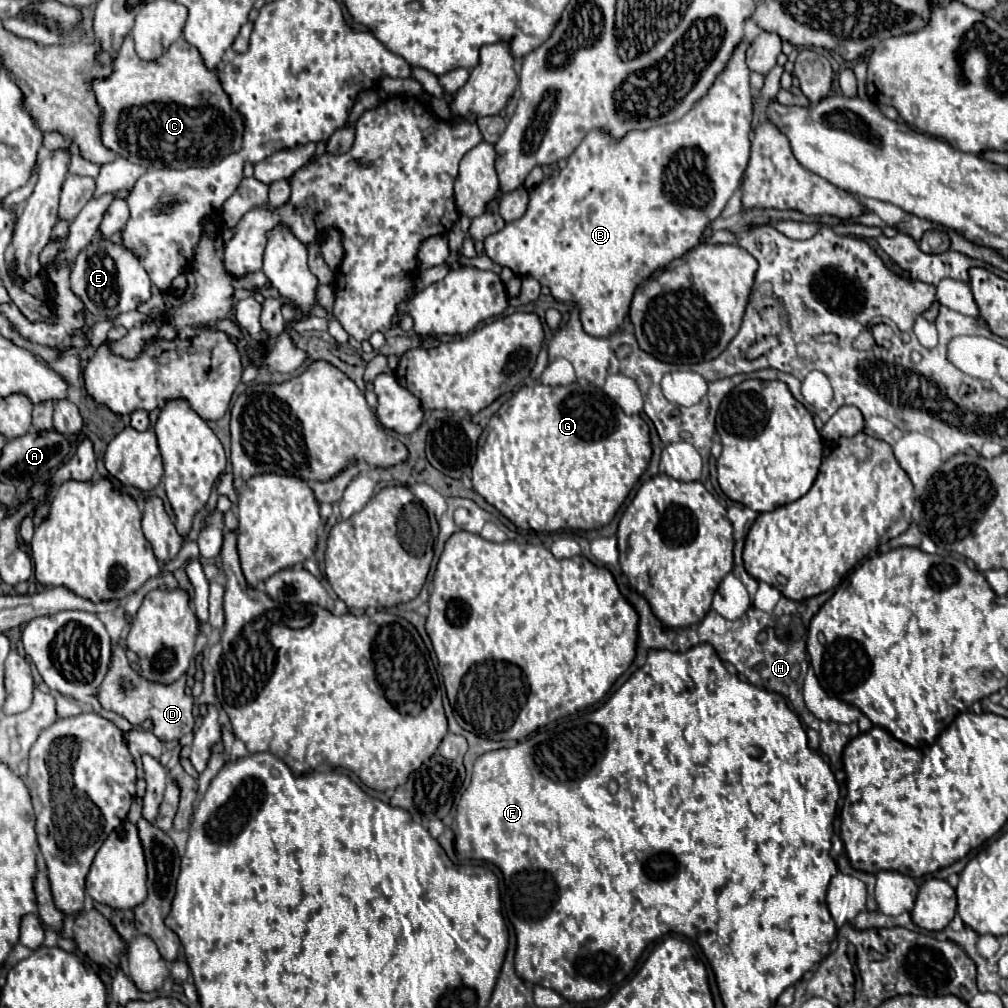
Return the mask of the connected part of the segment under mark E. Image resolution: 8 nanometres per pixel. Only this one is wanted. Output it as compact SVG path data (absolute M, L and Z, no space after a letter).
M95 240L85 246L73 262L71 290L83 298L87 312L95 318L115 318L121 312L135 310L141 302L151 298L151 280L135 254L123 244L111 240Z

